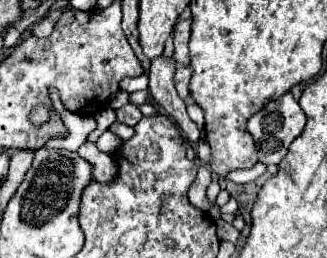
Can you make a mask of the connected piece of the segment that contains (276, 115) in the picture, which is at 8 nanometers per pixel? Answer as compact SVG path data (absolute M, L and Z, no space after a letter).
M288 92L278 100L268 102L260 112L256 112L250 120L248 120L248 132L254 138L256 150L258 150L258 158L262 164L266 166L278 166L280 160L286 156L288 146L302 134L306 126L306 114L302 112L302 108L298 106L296 98Z

